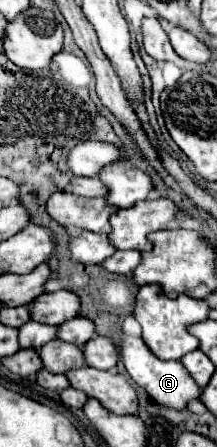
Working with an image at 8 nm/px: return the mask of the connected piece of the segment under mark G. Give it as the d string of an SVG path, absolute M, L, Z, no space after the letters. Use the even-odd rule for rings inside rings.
M121 336L121 358L123 364L129 372L129 376L147 390L147 394L161 406L173 408L173 410L187 410L191 400L199 400L201 396L201 388L197 386L197 382L191 378L191 374L185 370L185 366L177 360L159 360L149 346L141 340L141 338L133 338L133 336Z

